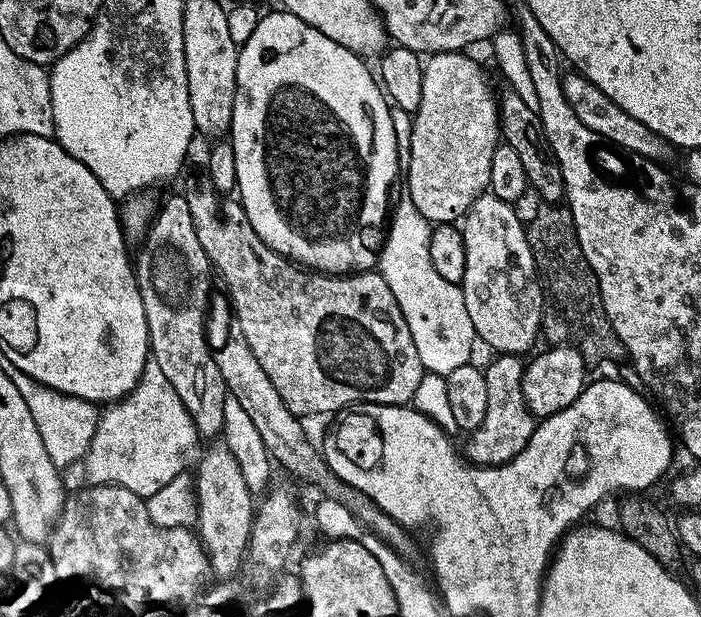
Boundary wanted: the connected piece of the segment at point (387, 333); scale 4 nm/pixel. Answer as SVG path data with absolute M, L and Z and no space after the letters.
M192 176L182 189L184 200L190 206L190 218L194 218L198 230L198 242L202 242L202 250L206 250L219 279L220 276L224 279L239 335L244 335L243 343L253 352L293 415L328 416L362 404L395 408L411 405L426 371L399 304L390 286L386 286L386 278L376 270L329 276L326 272L311 271L295 260L287 260L250 226L243 204L223 204L221 193L216 191L211 179L203 179Z

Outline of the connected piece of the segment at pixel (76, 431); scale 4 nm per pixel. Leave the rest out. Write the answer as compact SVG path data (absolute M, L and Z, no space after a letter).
M5 363L4 368L14 385L18 386L23 400L30 406L30 411L34 414L34 420L38 424L39 433L42 434L43 445L46 446L47 453L53 459L54 466L67 470L67 468L74 467L79 460L80 463L87 461L88 451L94 442L94 434L100 425L101 409L82 398L58 394L54 390L34 382L34 378L22 374L22 370L18 370L18 366Z

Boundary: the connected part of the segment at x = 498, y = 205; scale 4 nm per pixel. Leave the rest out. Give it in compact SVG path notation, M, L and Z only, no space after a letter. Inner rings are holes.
M481 194L476 197L471 210L464 217L462 231L466 242L466 278L460 287L474 323L477 339L499 355L526 355L540 336L544 308L546 312L543 283L536 272L527 227L518 218L515 207L509 201L500 200L495 194Z

